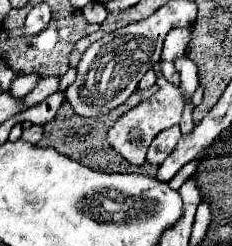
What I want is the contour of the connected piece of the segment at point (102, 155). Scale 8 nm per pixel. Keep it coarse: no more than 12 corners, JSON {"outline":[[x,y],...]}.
{"outline":[[134,91],[106,117],[78,117],[62,103],[40,147],[102,173],[138,173],[106,141],[130,107],[156,93]]}

